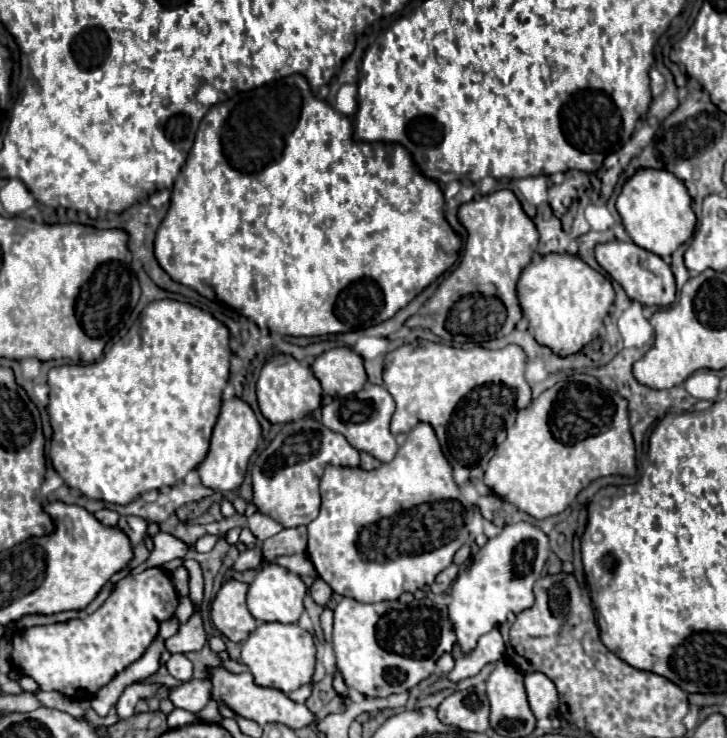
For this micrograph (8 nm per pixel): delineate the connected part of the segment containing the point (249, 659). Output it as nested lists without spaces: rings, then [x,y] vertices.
[[[263,622],[255,632],[243,642],[243,664],[249,666],[257,684],[267,688],[277,688],[285,694],[297,690],[311,682],[315,668],[315,642],[313,636],[297,624]]]

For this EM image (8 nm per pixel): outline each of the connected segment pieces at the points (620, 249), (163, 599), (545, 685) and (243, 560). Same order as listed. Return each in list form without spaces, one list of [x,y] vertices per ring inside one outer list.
[[[605,242],[595,246],[595,258],[605,272],[609,272],[627,292],[631,300],[637,300],[645,306],[669,306],[675,300],[675,278],[667,262],[657,254],[637,246],[635,242]]]
[[[149,568],[137,576],[125,576],[115,584],[105,604],[97,608],[91,616],[81,620],[67,620],[67,622],[31,626],[27,630],[19,630],[11,640],[11,646],[13,646],[11,662],[13,666],[17,666],[19,674],[31,676],[41,690],[55,690],[73,700],[93,698],[115,674],[119,674],[121,670],[125,670],[129,664],[133,664],[145,654],[145,650],[149,648],[149,644],[155,640],[159,632],[159,624],[175,614],[177,604],[179,604],[177,590],[167,570]]]
[[[543,672],[525,674],[525,690],[531,710],[537,718],[549,718],[557,714],[559,698],[555,684]]]
[[[255,546],[255,548],[247,548],[241,552],[239,560],[235,562],[235,570],[249,570],[249,568],[259,568],[263,562],[263,554],[261,554],[261,548]]]

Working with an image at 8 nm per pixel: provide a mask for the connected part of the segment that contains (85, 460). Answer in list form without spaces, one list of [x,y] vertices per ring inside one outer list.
[[[155,300],[151,302],[139,316],[137,322],[129,328],[129,332],[111,346],[111,350],[103,356],[101,362],[93,364],[65,364],[65,366],[55,366],[49,372],[49,418],[53,426],[53,440],[51,440],[51,462],[53,468],[59,472],[59,476],[65,480],[67,486],[81,490],[87,498],[93,500],[103,500],[109,504],[129,504],[135,500],[139,494],[147,490],[159,490],[161,486],[173,486],[179,480],[185,478],[187,472],[195,470],[201,460],[205,458],[205,452],[209,450],[209,436],[213,432],[213,424],[217,420],[217,412],[221,408],[221,392],[227,386],[229,380],[229,358],[231,358],[231,348],[229,348],[229,330],[223,322],[213,318],[209,312],[203,312],[201,308],[179,302],[179,300]]]

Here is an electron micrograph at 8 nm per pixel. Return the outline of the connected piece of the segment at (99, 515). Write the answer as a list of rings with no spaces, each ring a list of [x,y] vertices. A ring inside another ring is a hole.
[[[103,508],[103,510],[97,510],[95,512],[95,518],[105,524],[105,526],[117,526],[117,520],[119,520],[119,514],[115,510],[109,510],[109,508]]]

